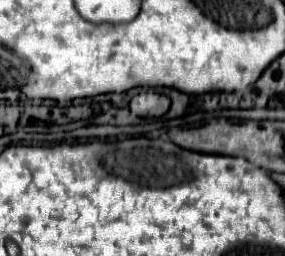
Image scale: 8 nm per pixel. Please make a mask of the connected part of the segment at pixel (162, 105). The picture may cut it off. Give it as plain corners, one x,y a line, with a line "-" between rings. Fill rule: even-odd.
153,91
139,93
131,99
131,113
137,117
161,117
167,113
171,101
169,97

